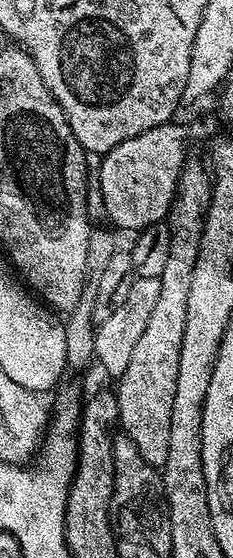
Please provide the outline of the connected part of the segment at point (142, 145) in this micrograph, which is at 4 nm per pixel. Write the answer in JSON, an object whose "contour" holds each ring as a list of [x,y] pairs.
{"contour":[[[178,123],[154,126],[137,137],[126,139],[102,158],[100,187],[105,214],[119,228],[133,233],[151,223],[162,222],[170,214],[179,175],[187,159],[185,141],[189,139],[188,128]]]}

